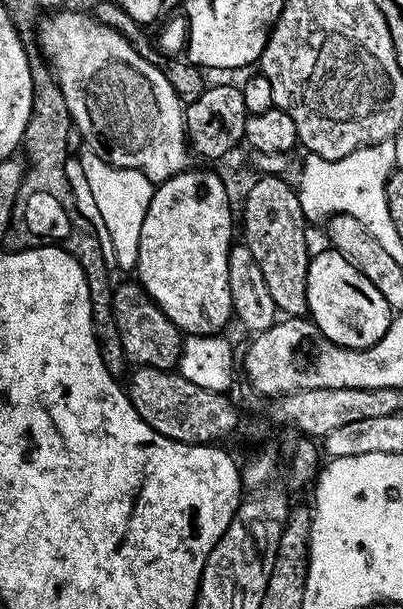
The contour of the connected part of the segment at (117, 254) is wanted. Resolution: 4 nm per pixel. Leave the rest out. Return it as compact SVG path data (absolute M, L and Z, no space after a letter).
M90 150L78 153L77 159L81 162L81 170L85 170L89 190L93 190L93 202L97 202L97 210L109 229L109 239L113 241L114 267L134 269L141 238L141 222L145 222L145 210L149 210L156 185L135 168L118 168Z

